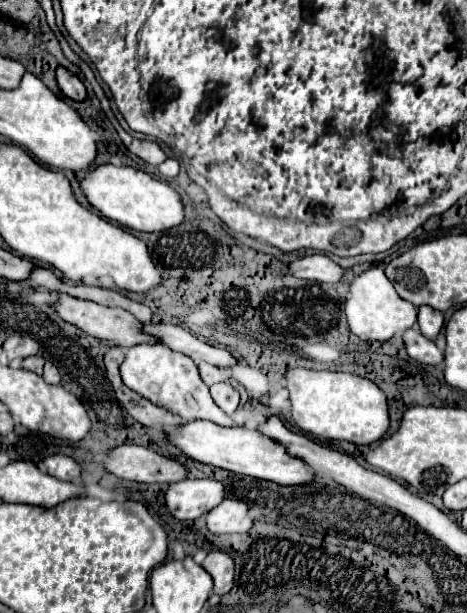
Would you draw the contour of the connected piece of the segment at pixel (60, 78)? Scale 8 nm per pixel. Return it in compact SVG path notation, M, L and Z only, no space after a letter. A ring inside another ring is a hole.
M59 68L59 70L57 70L57 84L59 84L61 92L63 92L67 98L75 100L75 102L83 102L83 100L87 98L85 86L81 84L81 80L79 80L77 76L69 74L65 68Z

